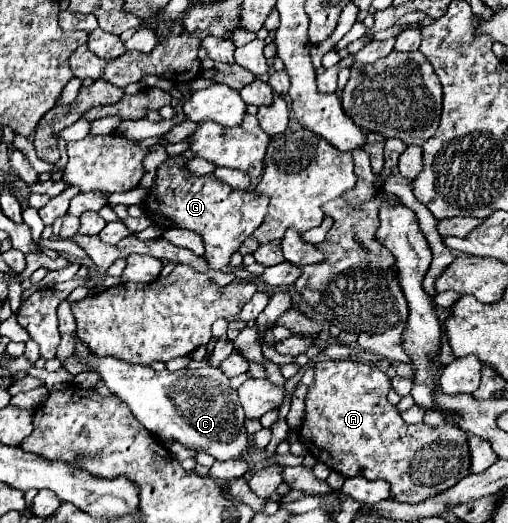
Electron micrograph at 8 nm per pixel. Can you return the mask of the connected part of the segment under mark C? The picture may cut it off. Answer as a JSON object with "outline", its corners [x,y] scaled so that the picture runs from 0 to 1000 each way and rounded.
{"outline":[[[150,656],[154,679],[181,698],[181,709],[189,709],[201,728],[213,736],[213,744],[236,759],[244,771],[252,771],[260,793],[307,836],[319,839],[346,839],[370,859],[402,862],[417,870],[425,881],[457,881],[457,878],[480,878],[496,862],[496,836],[484,828],[480,816],[480,786],[476,774],[469,771],[465,748],[453,740],[453,725],[429,706],[429,702],[394,702],[394,706],[354,706],[346,713],[331,709],[303,709],[299,702],[287,698],[256,698],[236,686],[185,686],[185,679],[169,679],[161,671],[161,656]]]}

